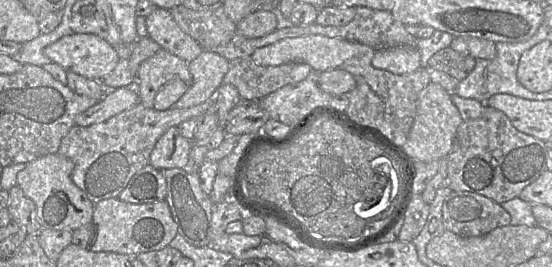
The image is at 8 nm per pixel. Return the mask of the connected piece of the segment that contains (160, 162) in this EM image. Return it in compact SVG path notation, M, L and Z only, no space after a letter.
M171 127L156 142L149 164L158 170L184 169L190 156L193 142L183 137L178 127Z

